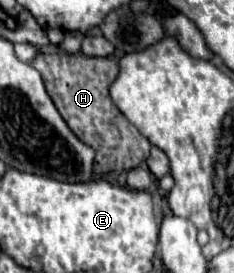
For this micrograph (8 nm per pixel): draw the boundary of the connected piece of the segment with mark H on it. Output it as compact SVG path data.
M38 53L32 67L40 71L48 95L74 135L96 151L94 171L106 175L110 171L130 171L142 165L152 145L108 97L108 87L118 75L118 63L110 57L86 57L82 53L68 55L68 59L64 59L66 63L62 63L62 59L54 61L54 57L48 61L46 57L50 55Z

